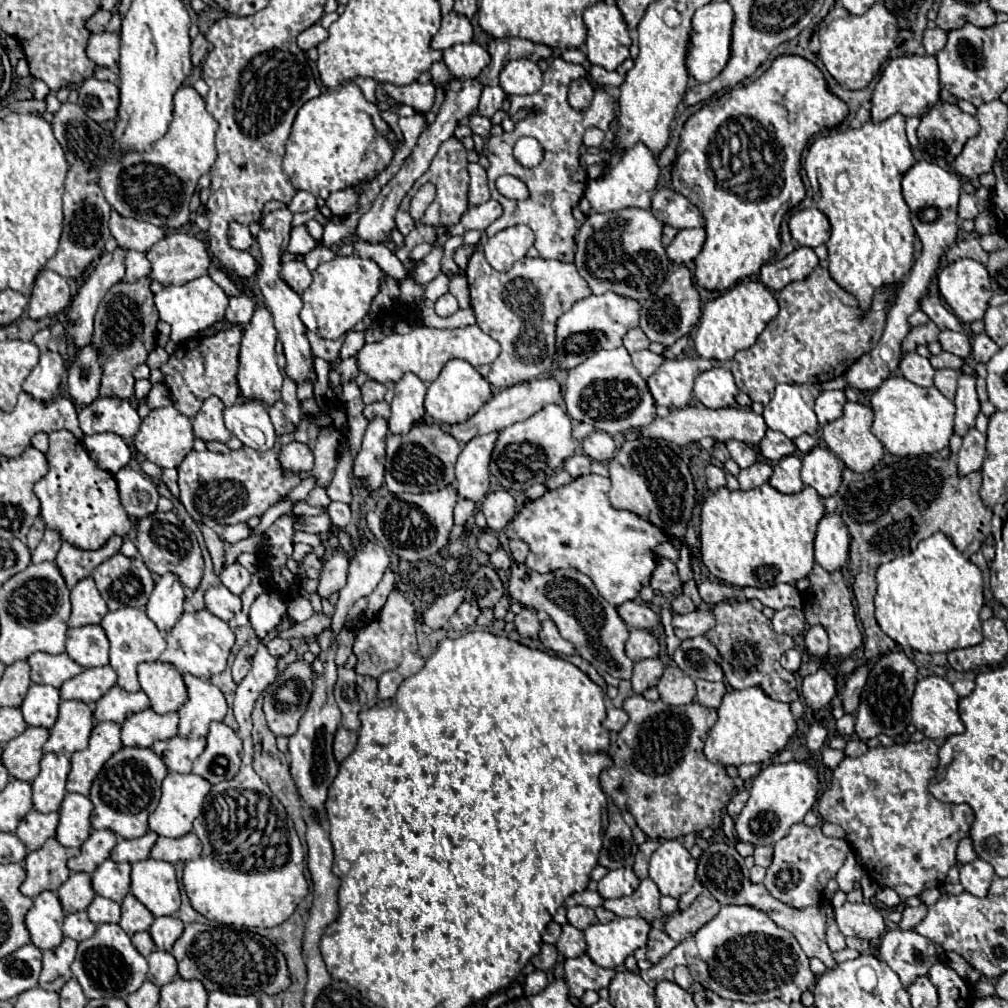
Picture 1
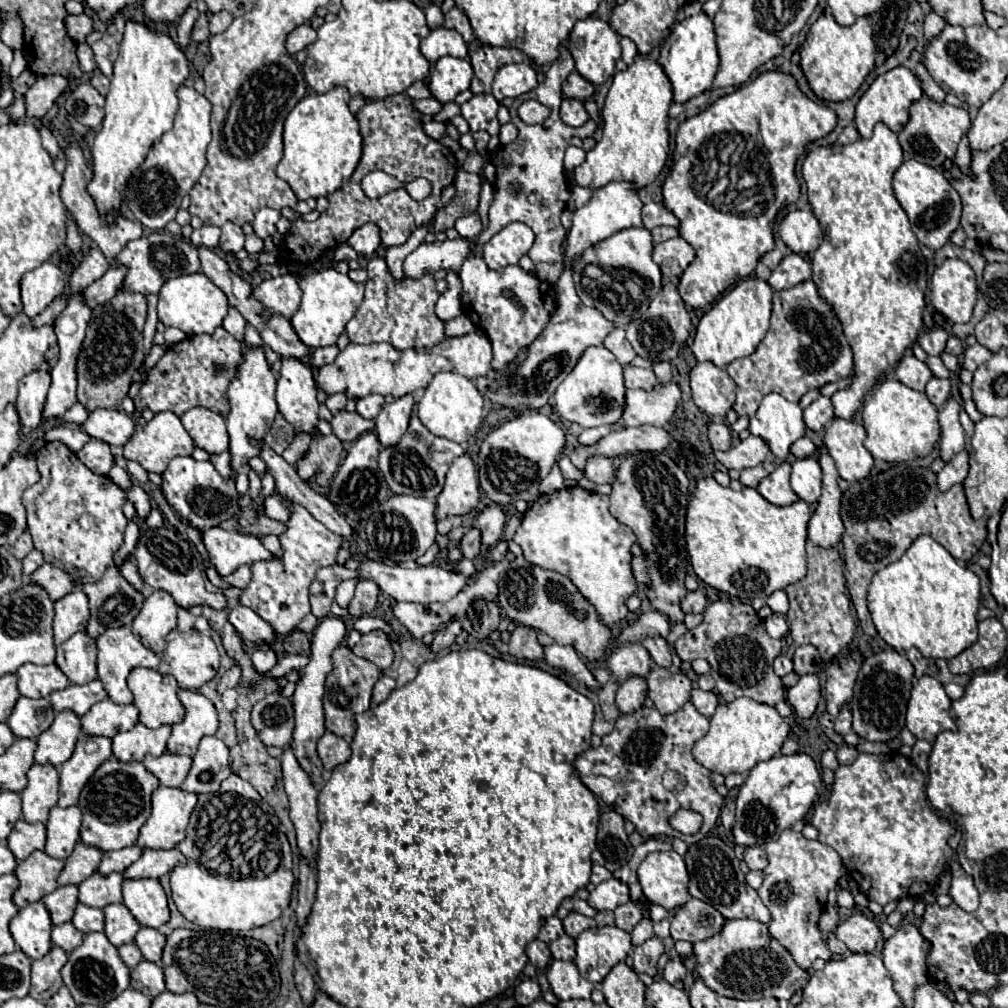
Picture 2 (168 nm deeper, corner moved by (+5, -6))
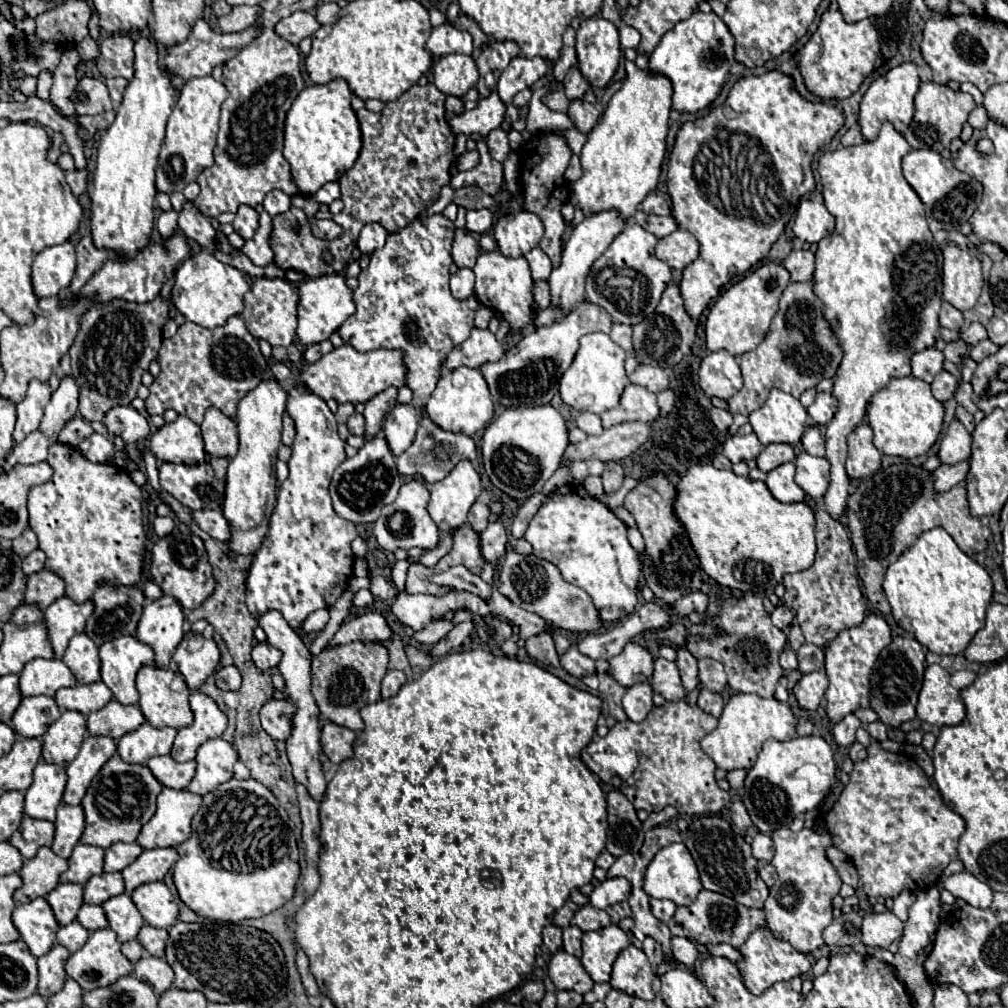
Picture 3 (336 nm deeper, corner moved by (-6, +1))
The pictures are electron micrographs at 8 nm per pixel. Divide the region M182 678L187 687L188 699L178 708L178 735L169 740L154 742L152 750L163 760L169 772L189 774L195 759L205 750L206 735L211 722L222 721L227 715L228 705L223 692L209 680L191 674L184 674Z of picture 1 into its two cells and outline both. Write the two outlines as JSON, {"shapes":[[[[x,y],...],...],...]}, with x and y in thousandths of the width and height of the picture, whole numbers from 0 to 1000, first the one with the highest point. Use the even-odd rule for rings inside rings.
{"shapes":[[[[181,670],[187,693],[177,702],[177,729],[181,732],[204,731],[209,716],[220,715],[226,706],[221,687],[200,673]]],[[[176,729],[168,734],[153,736],[151,744],[162,754],[168,766],[188,768],[193,753],[203,744],[203,739],[204,731],[192,733]]]]}

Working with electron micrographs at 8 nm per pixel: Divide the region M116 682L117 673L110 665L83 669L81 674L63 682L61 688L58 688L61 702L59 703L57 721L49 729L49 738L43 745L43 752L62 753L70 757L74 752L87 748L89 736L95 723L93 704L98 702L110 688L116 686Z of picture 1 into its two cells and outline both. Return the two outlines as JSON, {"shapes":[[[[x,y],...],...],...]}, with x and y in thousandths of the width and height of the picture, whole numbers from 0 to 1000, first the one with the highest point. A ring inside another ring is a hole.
{"shapes":[[[[109,660],[82,664],[80,669],[65,675],[58,683],[61,695],[78,694],[92,699],[97,696],[109,683],[115,681],[116,668]]],[[[78,694],[61,695],[55,719],[49,723],[49,732],[43,739],[44,747],[62,747],[67,751],[86,742],[92,724],[93,701]]]]}

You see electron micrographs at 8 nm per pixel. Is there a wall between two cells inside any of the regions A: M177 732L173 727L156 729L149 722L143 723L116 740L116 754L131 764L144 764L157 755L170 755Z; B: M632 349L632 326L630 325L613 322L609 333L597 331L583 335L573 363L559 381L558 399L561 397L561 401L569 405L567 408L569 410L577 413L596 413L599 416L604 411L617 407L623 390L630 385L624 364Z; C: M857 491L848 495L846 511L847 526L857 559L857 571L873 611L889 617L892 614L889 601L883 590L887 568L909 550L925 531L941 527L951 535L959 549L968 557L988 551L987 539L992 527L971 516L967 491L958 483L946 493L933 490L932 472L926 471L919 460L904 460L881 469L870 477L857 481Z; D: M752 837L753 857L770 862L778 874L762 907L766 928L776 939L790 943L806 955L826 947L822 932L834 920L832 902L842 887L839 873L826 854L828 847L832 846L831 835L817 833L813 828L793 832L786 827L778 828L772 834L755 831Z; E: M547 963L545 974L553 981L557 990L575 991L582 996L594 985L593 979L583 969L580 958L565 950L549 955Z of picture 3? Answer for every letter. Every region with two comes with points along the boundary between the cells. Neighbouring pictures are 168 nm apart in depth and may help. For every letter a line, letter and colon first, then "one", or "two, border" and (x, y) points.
A: one
B: two, border (608, 333), (618, 344), (629, 354)
C: one
D: two, border (770, 834), (774, 848), (770, 861)
E: one

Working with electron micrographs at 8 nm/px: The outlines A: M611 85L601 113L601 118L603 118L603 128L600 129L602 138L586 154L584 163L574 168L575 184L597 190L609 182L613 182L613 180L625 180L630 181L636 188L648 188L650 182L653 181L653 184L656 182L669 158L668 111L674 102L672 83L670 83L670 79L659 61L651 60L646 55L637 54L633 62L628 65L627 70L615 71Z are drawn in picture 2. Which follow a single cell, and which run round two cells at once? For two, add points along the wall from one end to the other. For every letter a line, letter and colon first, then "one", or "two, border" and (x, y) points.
A: one

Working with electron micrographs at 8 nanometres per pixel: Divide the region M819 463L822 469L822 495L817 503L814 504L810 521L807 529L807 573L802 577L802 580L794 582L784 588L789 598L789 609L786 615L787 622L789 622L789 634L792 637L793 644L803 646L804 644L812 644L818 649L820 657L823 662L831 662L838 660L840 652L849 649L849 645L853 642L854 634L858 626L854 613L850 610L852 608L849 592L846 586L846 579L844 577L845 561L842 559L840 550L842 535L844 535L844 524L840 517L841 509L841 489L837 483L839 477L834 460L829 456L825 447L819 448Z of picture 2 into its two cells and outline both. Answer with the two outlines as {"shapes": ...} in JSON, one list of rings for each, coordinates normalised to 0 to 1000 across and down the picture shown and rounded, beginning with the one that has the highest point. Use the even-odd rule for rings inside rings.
{"shapes":[[[[818,443],[813,444],[813,459],[815,465],[815,491],[808,500],[802,518],[801,535],[813,544],[833,544],[837,520],[833,513],[834,485],[830,479],[832,473],[827,456]]],[[[801,535],[800,539],[800,549],[801,549],[801,568],[800,571],[796,572],[796,575],[792,575],[792,577],[788,577],[788,579],[784,579],[778,583],[780,589],[782,589],[783,593],[783,604],[780,610],[781,617],[783,617],[783,629],[786,632],[787,639],[791,641],[797,641],[798,639],[806,639],[809,643],[812,644],[812,648],[813,648],[813,652],[815,653],[816,657],[824,657],[826,655],[831,655],[833,647],[838,644],[842,644],[842,640],[846,637],[847,629],[851,621],[851,617],[849,617],[849,612],[847,608],[843,605],[845,603],[842,587],[839,581],[839,574],[837,572],[837,564],[838,564],[838,557],[835,555],[835,550],[833,544],[813,544],[812,541],[808,541],[804,535]]]]}

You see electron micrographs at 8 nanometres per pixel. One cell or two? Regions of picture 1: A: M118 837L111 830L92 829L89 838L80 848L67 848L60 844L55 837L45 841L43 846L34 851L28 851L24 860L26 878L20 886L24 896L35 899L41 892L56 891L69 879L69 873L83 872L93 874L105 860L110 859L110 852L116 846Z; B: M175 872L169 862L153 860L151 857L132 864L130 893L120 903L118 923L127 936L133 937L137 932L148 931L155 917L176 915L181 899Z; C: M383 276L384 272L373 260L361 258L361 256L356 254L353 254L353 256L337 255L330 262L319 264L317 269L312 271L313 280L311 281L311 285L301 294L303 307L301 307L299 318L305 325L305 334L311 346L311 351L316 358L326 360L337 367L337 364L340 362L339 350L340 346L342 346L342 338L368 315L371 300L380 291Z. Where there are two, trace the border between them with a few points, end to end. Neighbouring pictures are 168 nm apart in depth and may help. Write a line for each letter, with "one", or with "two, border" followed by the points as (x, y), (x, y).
A: two, border (80, 848), (79, 853), (66, 862), (66, 867), (70, 872)
B: two, border (129, 893), (132, 893), (156, 916)
C: two, border (306, 329), (310, 329), (328, 339), (341, 339)

